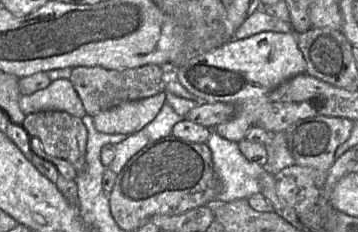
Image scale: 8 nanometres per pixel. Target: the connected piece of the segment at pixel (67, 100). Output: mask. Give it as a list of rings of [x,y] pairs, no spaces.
[[[70,79],[55,80],[31,95],[20,95],[19,106],[25,116],[44,111],[64,111],[80,119],[86,115]]]

